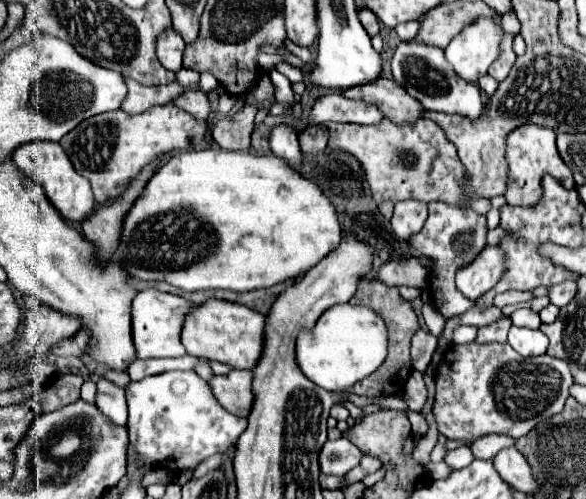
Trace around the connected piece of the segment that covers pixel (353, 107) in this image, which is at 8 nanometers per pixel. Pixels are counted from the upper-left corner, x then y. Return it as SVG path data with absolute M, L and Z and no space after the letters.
M339 93L325 95L317 99L309 113L309 123L319 125L327 121L337 121L337 123L359 123L359 125L373 125L383 119L381 109L373 107L373 103L365 101L355 101L355 99L345 99Z

